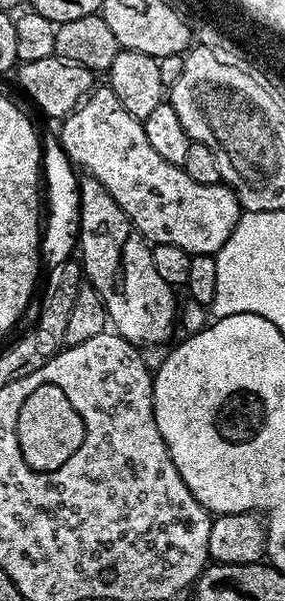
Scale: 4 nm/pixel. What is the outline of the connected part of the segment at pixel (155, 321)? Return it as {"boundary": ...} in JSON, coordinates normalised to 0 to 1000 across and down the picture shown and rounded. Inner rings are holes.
{"boundary":[[[340,296],[277,298],[281,386],[274,423],[305,474],[344,486],[404,554],[481,579],[547,576],[625,549],[621,484],[554,459],[533,431],[537,411],[505,391],[470,386],[463,368],[414,346],[400,326]]]}

